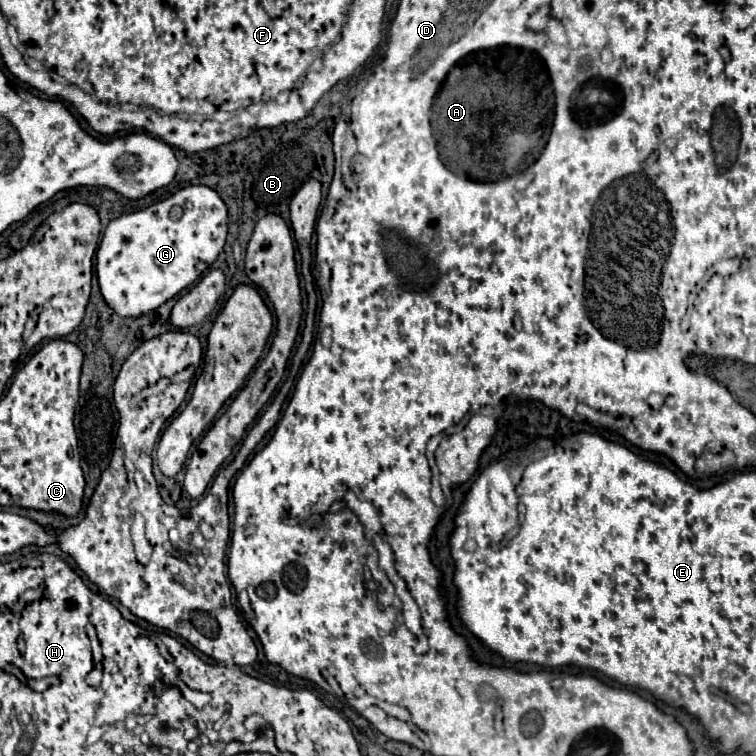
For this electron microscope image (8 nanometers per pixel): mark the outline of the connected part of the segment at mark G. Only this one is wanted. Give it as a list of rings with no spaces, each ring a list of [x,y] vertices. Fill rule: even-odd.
[[[190,184],[162,202],[156,202],[148,208],[112,220],[96,252],[96,276],[106,304],[120,316],[140,316],[160,308],[166,300],[174,298],[184,288],[192,286],[211,267],[212,262],[224,248],[226,234],[228,234],[226,204],[214,188],[202,184]],[[174,206],[182,208],[182,216],[176,220],[170,218],[170,210]]]

